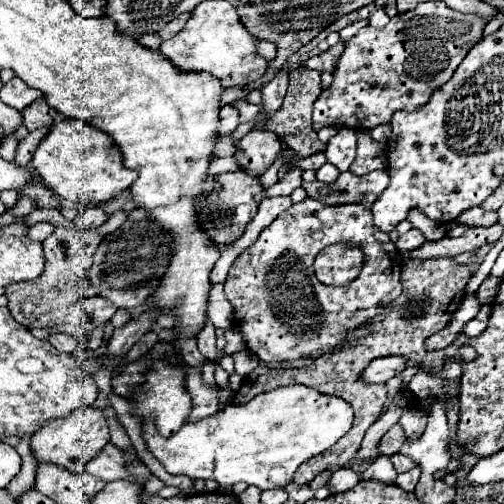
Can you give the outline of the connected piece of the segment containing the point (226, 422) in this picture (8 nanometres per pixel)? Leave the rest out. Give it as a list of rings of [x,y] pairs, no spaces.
[[[287,385],[261,393],[245,405],[221,407],[215,415],[205,417],[197,423],[185,423],[171,437],[161,437],[155,431],[153,423],[143,423],[143,437],[147,449],[153,453],[153,457],[157,457],[163,463],[163,467],[169,473],[189,475],[191,479],[213,479],[221,487],[231,487],[239,481],[245,481],[247,485],[257,485],[259,489],[275,489],[291,483],[297,467],[303,461],[335,445],[349,431],[351,423],[353,423],[353,409],[341,397],[325,395],[305,385]]]

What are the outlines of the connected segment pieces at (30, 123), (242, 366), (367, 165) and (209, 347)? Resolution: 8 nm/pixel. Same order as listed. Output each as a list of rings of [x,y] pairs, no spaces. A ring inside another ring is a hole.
[[[37,99],[33,101],[25,111],[23,111],[23,117],[25,117],[25,127],[27,131],[35,131],[39,127],[49,127],[53,125],[55,117],[57,117],[57,111],[53,107],[49,107],[45,103],[45,99]]]
[[[247,349],[237,351],[237,353],[233,353],[231,357],[233,357],[233,361],[235,361],[235,373],[241,375],[241,377],[247,377],[247,375],[259,365],[259,359],[257,359],[251,351],[247,351]]]
[[[357,133],[357,157],[351,163],[349,171],[355,175],[367,175],[377,169],[387,167],[387,147],[371,139],[369,133]]]
[[[207,321],[205,327],[201,329],[201,333],[197,335],[197,345],[199,345],[199,351],[201,351],[207,359],[219,361],[221,357],[225,357],[225,353],[215,347],[215,327],[213,327],[211,321]]]

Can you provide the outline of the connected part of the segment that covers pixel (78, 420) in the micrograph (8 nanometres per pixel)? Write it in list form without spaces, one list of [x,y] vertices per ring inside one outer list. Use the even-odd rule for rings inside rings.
[[[79,407],[69,413],[69,417],[51,419],[43,427],[39,427],[37,433],[33,433],[31,437],[31,449],[37,461],[51,461],[81,475],[85,471],[85,463],[89,463],[89,459],[93,459],[93,455],[97,455],[97,451],[101,451],[107,441],[109,427],[103,411],[97,407]]]

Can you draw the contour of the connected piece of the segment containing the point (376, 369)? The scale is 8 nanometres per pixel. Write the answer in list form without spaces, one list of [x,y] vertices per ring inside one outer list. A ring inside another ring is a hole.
[[[379,357],[373,359],[367,369],[361,373],[361,381],[365,383],[385,383],[393,375],[399,375],[405,369],[407,361],[401,357]]]

